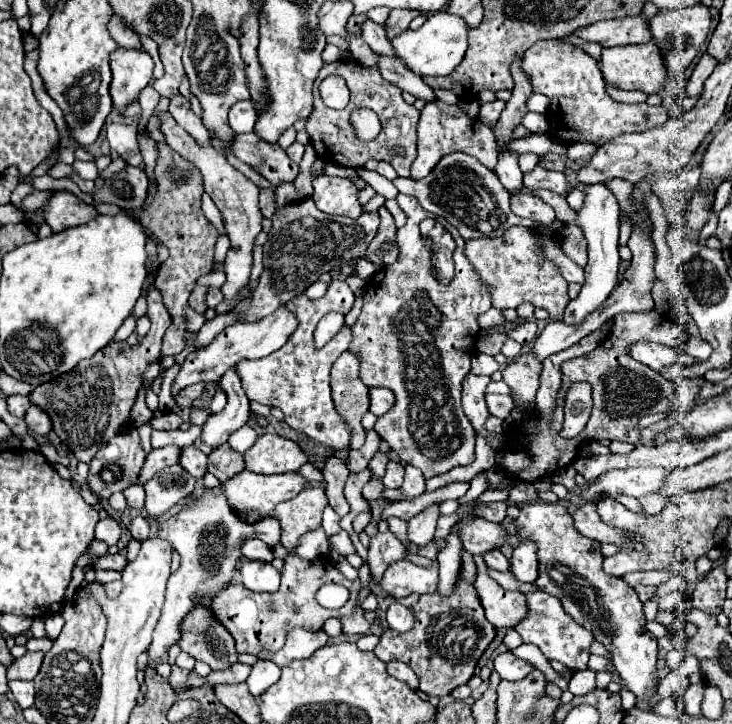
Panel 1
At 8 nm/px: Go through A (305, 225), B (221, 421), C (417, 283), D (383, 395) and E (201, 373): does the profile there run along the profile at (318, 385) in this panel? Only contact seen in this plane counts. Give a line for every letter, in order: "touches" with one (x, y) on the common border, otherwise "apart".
A: touches (295, 297)
B: touches (241, 383)
C: touches (351, 338)
D: apart
E: touches (280, 346)

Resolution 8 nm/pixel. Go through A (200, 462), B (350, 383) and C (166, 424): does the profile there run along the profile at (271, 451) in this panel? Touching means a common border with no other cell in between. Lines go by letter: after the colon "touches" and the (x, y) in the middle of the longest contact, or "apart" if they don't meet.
A: apart
B: apart
C: apart

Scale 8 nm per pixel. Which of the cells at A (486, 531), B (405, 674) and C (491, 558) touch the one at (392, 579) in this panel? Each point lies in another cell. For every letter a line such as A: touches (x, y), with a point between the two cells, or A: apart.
A: apart
B: apart
C: apart

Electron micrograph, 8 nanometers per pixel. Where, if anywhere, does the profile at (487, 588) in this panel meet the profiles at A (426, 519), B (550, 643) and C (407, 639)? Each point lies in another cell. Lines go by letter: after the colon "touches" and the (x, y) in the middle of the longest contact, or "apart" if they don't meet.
A: apart
B: touches (528, 611)
C: touches (478, 595)

